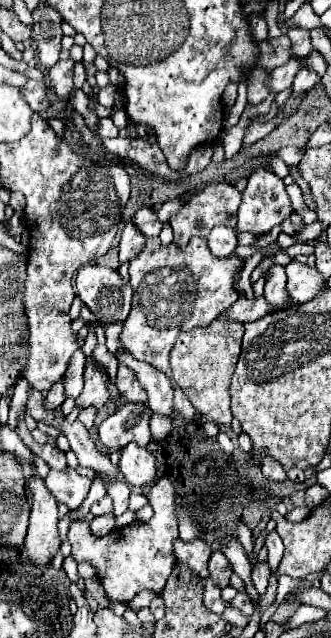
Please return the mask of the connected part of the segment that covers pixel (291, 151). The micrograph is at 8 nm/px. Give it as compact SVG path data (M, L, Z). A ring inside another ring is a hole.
M287 146L276 153L288 166L298 166L307 147Z

